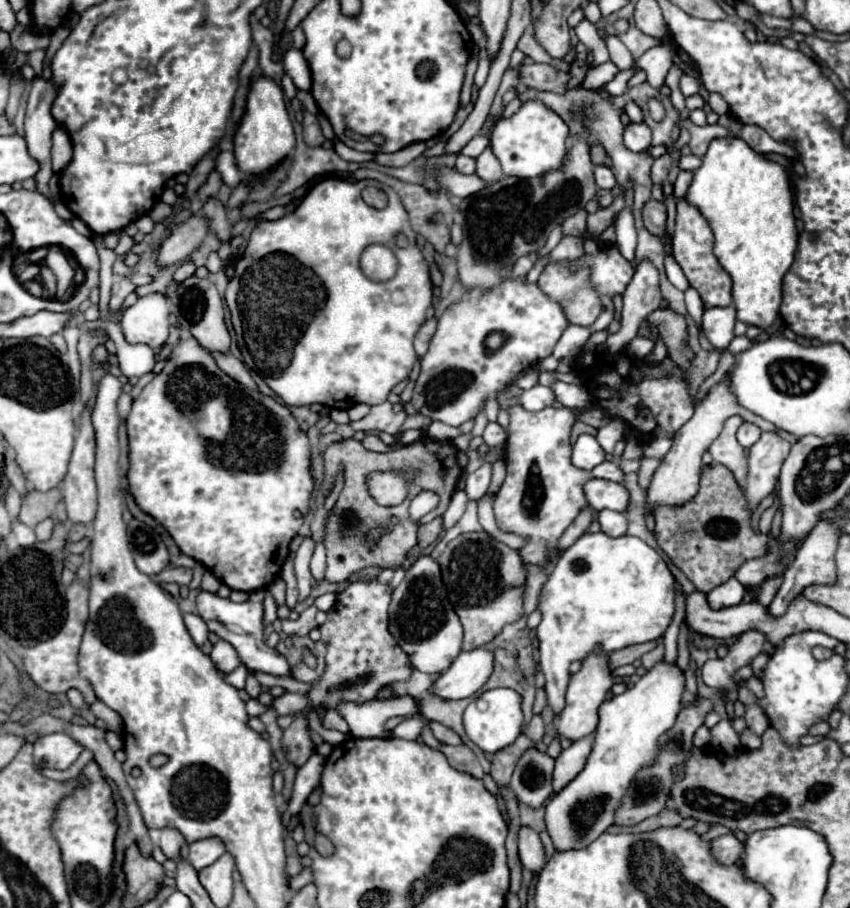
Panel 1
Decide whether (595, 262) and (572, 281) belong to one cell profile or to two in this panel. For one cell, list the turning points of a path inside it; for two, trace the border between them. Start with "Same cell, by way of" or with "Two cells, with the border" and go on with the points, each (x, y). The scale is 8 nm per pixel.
Two cells, with the border (558, 262), (571, 272), (589, 269), (589, 284), (600, 297)

